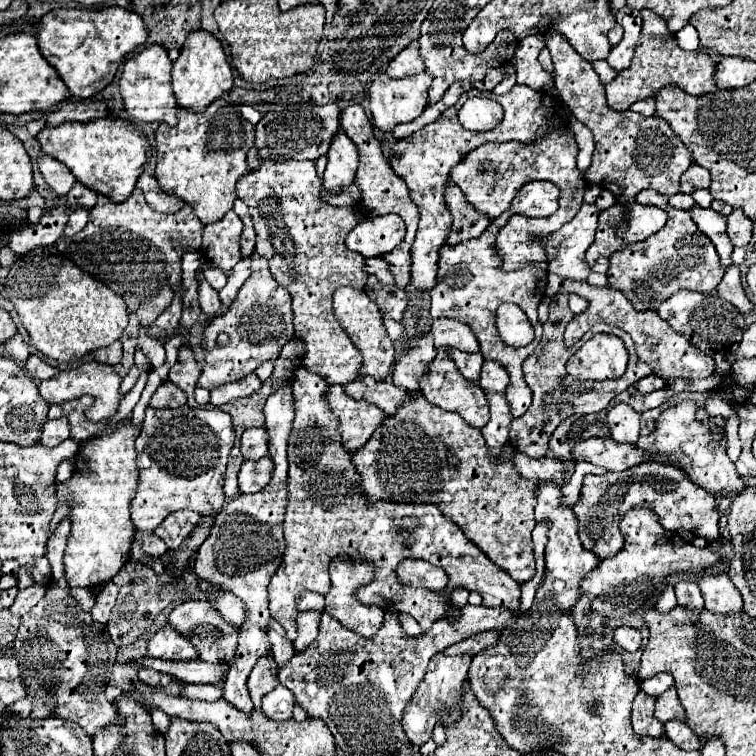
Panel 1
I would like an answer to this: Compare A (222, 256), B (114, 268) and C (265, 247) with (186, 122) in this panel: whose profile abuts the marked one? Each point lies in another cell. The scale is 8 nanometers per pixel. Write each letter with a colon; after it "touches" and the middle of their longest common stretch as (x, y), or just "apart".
A: touches (220, 218)
B: touches (195, 214)
C: touches (238, 182)

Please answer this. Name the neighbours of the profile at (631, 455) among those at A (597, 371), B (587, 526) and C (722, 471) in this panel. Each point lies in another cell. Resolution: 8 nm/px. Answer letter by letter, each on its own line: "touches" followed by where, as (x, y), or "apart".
A: apart
B: touches (626, 468)
C: touches (640, 449)

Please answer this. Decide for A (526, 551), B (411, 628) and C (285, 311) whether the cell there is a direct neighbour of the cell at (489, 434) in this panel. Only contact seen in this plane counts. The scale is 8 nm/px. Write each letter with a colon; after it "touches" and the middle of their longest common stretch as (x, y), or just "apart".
A: touches (487, 447)
B: apart
C: apart

